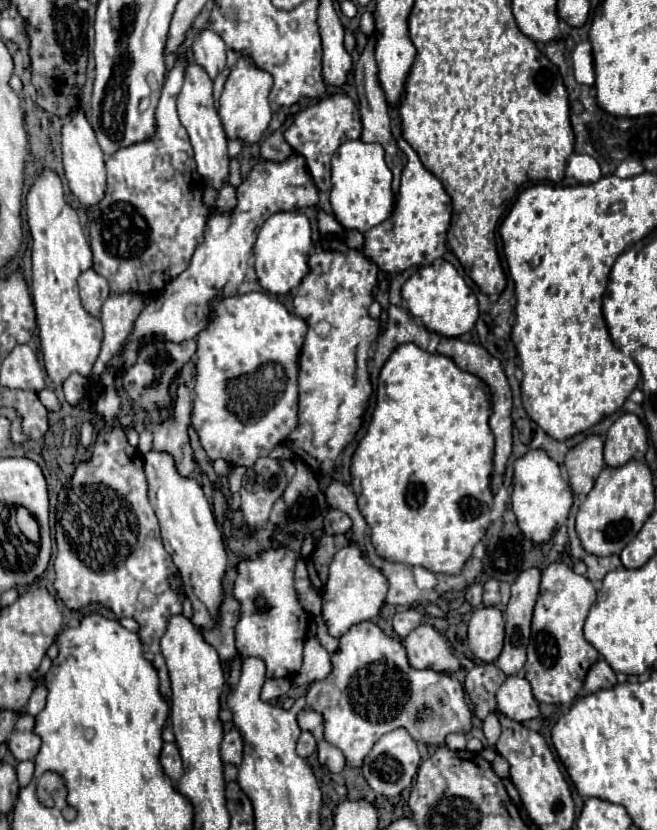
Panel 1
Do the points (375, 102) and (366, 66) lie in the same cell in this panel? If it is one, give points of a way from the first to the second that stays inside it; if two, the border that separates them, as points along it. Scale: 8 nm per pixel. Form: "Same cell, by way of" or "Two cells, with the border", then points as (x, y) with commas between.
Same cell, by way of (369, 84)

